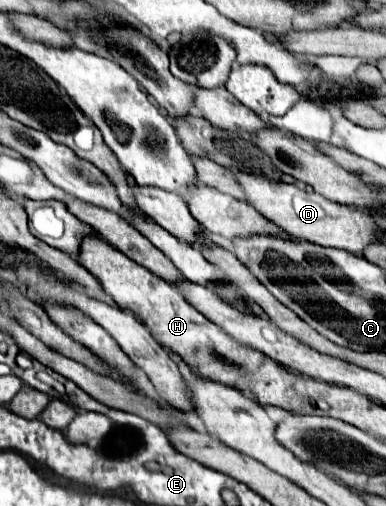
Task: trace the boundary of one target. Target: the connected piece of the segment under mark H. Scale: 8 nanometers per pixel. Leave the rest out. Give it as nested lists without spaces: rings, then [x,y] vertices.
[[[92,238],[92,242],[84,242],[84,258],[80,258],[80,264],[86,266],[104,286],[104,292],[124,310],[132,310],[146,326],[150,328],[152,336],[172,352],[180,354],[190,366],[200,366],[202,374],[214,378],[220,372],[220,364],[214,360],[214,354],[220,356],[242,356],[242,350],[234,340],[230,340],[218,326],[214,326],[208,318],[204,318],[198,310],[194,310],[184,296],[170,286],[170,282],[164,282],[160,276],[152,274],[144,266],[130,260],[126,254],[110,246],[108,242],[100,242]]]

